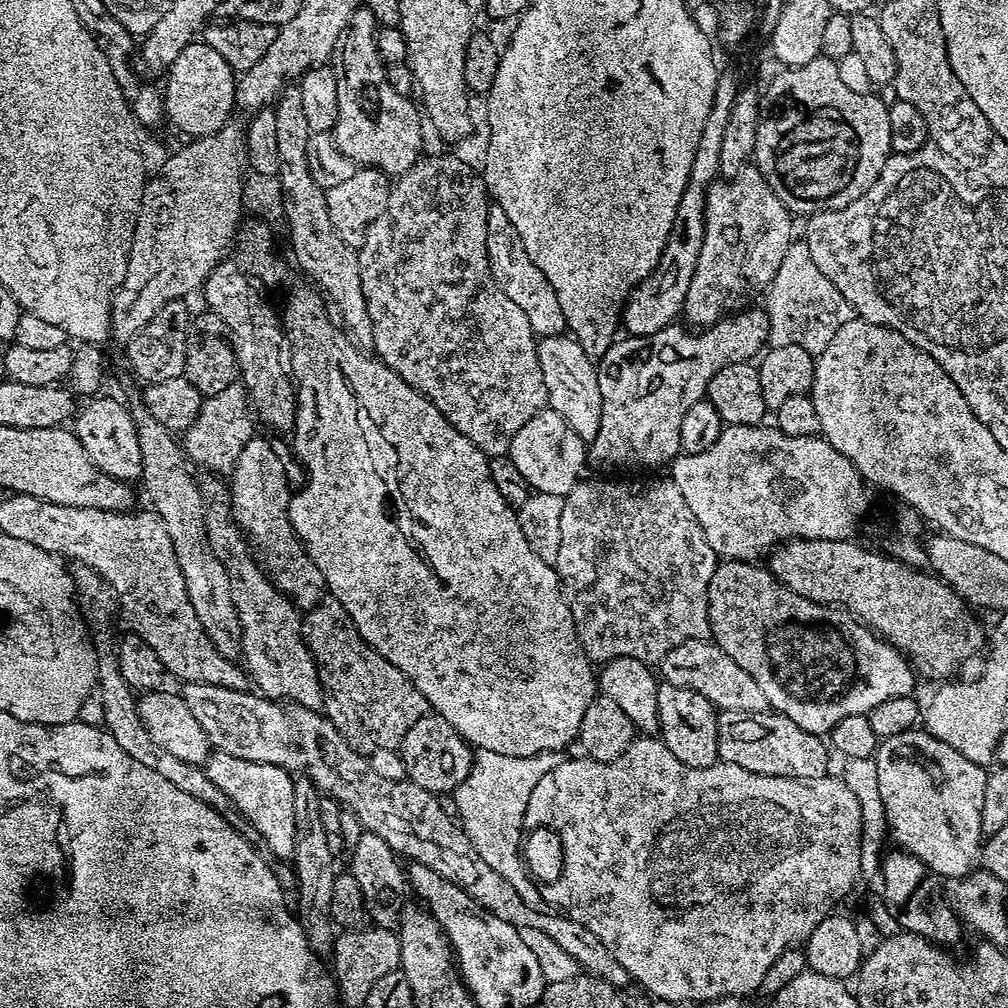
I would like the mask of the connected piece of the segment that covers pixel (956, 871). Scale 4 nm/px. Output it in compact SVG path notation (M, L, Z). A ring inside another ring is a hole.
M913 730L903 732L902 734L894 734L894 738L886 738L880 740L876 755L874 757L878 766L878 794L881 795L883 810L887 816L888 832L909 852L912 856L917 856L926 867L932 872L937 872L940 876L948 876L947 878L959 878L967 876L969 872L977 867L978 861L982 856L982 794L986 790L986 782L988 781L988 772L981 765L970 762L970 758L966 758L962 754L958 754L958 750L954 750L954 746L950 746L946 742L942 742L938 738L934 738L923 730Z

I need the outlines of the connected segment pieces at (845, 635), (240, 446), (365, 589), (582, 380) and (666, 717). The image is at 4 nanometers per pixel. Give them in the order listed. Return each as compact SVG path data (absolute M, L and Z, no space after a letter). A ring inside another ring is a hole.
M724 560L717 563L708 587L708 621L712 627L711 639L723 652L730 654L730 658L734 658L734 662L738 662L738 666L742 666L742 670L746 670L746 674L750 674L750 678L754 678L754 682L758 682L758 687L762 690L762 694L766 694L766 702L769 709L781 716L790 718L790 722L802 726L802 730L807 732L815 732L817 734L831 733L832 727L838 722L842 722L842 718L846 718L850 714L867 714L870 710L874 710L874 706L879 706L880 703L887 702L890 698L902 698L903 696L913 695L914 689L912 687L915 686L916 680L918 681L917 673L912 665L904 659L903 654L892 647L891 644L881 640L872 629L860 623L855 616L845 612L839 606L815 604L813 600L807 600L798 594L794 594L789 588L784 587L780 581L775 580L767 567L761 566L756 562Z
M243 383L226 386L226 390L213 396L204 397L200 416L182 434L182 447L185 456L197 469L208 474L230 474L238 461L238 456L254 436L252 430L254 409ZM197 464L197 465L196 465Z
M307 287L294 289L288 296L288 305L285 306L284 312L282 308L282 316L286 321L287 339L291 343L292 340L296 343L296 349L292 352L292 360L290 356L290 372L294 377L294 387L296 389L296 422L294 425L296 444L294 443L294 455L303 465L306 473L306 479L302 487L291 497L289 502L289 522L296 531L297 538L303 544L305 551L308 552L309 558L321 571L325 589L330 593L331 599L342 602L342 610L346 610L346 614L350 614L358 634L362 634L364 641L375 652L382 654L382 658L386 658L394 666L398 666L398 670L402 670L402 674L406 674L406 678L410 678L410 682L414 682L414 686L418 686L418 690L422 690L422 698L426 698L429 709L435 715L446 718L446 722L450 722L450 726L454 726L454 730L458 730L460 737L467 740L473 749L494 751L497 754L506 754L507 756L530 756L537 755L539 752L559 752L566 749L565 747L571 740L573 743L579 737L582 714L586 714L586 706L590 706L592 699L598 695L598 676L594 671L593 661L589 660L588 655L584 653L580 640L576 636L574 618L570 614L567 602L564 601L564 594L560 587L560 577L556 575L555 567L542 562L542 558L538 558L538 554L534 554L534 550L530 550L530 542L526 542L526 534L522 534L522 526L516 520L516 509L508 505L506 498L502 498L502 494L498 494L498 486L494 486L494 478L490 478L489 457L477 450L461 432L454 430L454 426L423 394L415 392L410 385L402 382L402 378L398 378L398 374L394 374L394 370L390 370L383 360L369 354L365 349L359 348L348 337L348 333L334 323L325 297L315 287Z
M571 335L545 336L536 345L538 350L538 366L542 366L542 382L546 382L548 391L547 407L553 412L562 414L578 434L586 442L592 441L598 434L600 415L602 414L602 394L598 394L598 378L593 357L582 350L582 346Z
M661 683L658 687L658 718L660 719L659 739L682 762L691 768L709 768L717 763L718 726L716 717L718 710L705 696L694 690L686 690L678 686Z

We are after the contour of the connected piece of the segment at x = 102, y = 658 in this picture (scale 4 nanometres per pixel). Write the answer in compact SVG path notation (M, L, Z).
M73 563L71 568L70 583L74 589L74 604L78 609L79 619L84 621L84 626L88 630L92 649L96 652L96 684L98 685L98 696L100 692L100 708L104 711L103 727L114 738L114 742L118 742L118 746L122 746L122 750L126 754L130 754L130 758L141 763L142 766L149 767L150 770L156 770L158 774L162 775L162 778L169 779L178 790L183 790L189 796L206 802L212 809L223 815L228 824L242 833L248 841L253 844L257 843L259 841L257 831L246 823L238 812L233 810L226 794L222 793L222 790L219 790L218 786L210 781L201 765L184 762L180 758L175 758L174 754L166 754L162 750L162 746L158 746L158 742L154 742L154 738L150 738L150 734L136 709L137 697L134 695L134 690L126 682L126 678L122 678L122 670L118 666L118 658L116 657L118 647L116 594L112 591L111 586L90 566Z

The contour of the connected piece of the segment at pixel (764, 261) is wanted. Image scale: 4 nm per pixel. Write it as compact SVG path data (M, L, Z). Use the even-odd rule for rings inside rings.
M755 166L744 168L737 176L720 178L711 184L706 194L702 254L698 254L698 266L690 282L690 290L686 290L683 319L688 319L689 325L696 324L692 326L717 324L725 316L751 305L755 301L752 299L759 292L761 295L771 284L774 274L778 274L778 266L782 266L782 258L788 253L789 246L794 243L792 220L794 220L793 213L789 212L786 205L780 201L778 194L770 190L764 175Z

